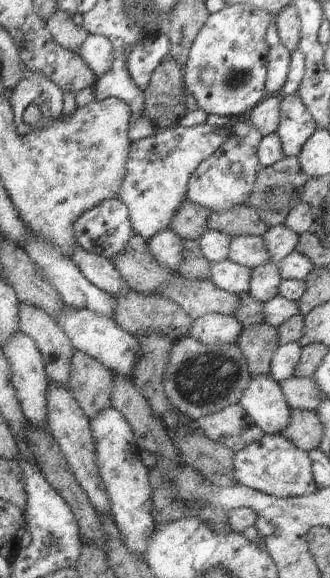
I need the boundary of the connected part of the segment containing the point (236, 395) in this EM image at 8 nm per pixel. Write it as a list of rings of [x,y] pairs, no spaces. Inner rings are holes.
[[[182,337],[173,341],[161,385],[173,408],[195,423],[204,415],[212,415],[238,403],[250,377],[246,359],[237,344],[204,345],[196,339]]]

